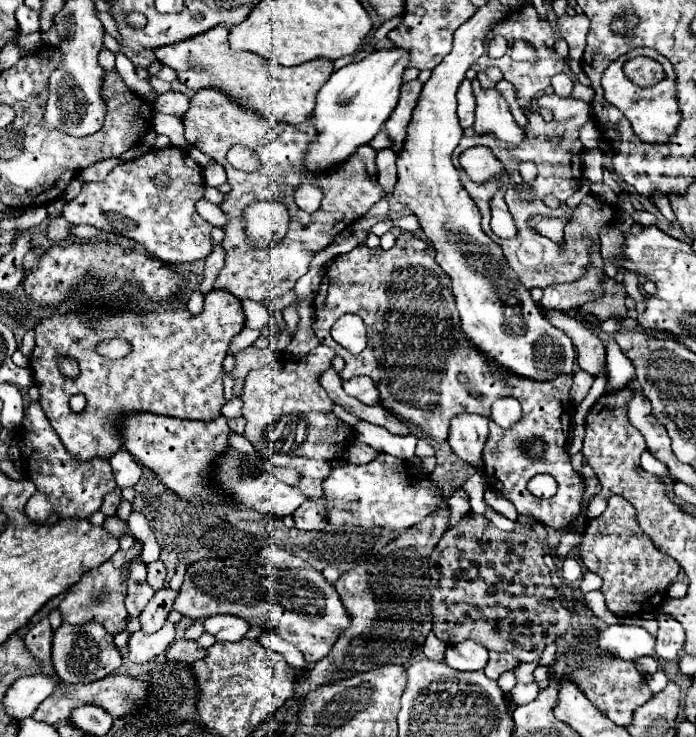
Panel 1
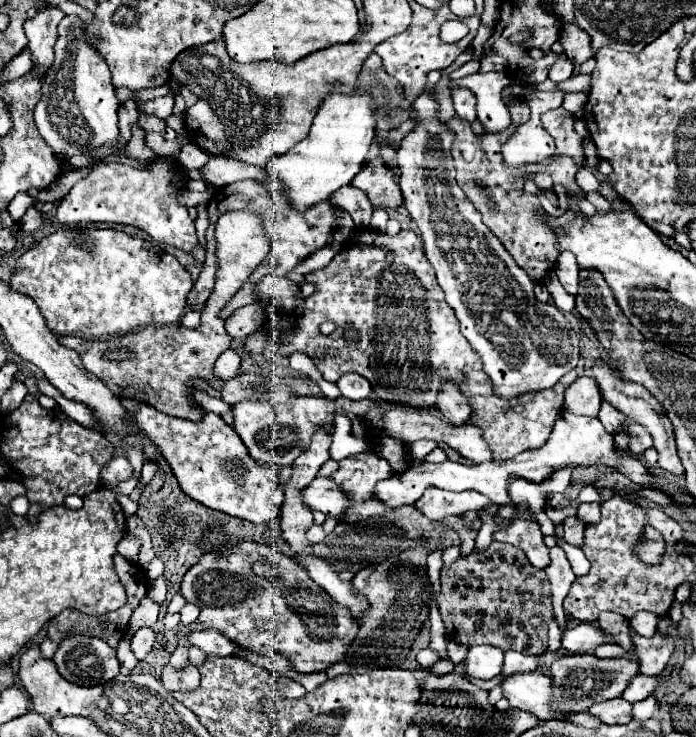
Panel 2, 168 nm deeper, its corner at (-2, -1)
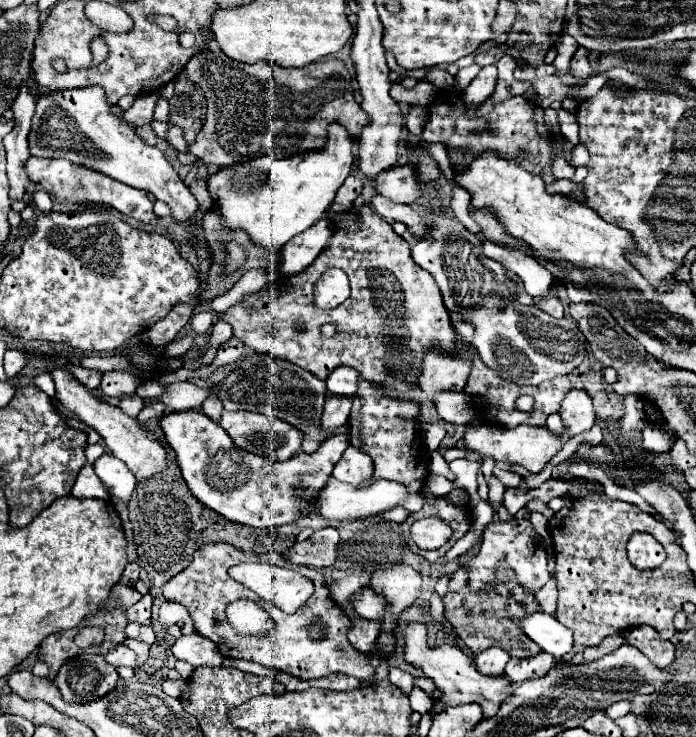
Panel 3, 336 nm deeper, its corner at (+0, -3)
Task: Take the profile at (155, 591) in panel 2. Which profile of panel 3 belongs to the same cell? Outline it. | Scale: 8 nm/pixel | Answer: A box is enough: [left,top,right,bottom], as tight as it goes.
[126,594,152,624]

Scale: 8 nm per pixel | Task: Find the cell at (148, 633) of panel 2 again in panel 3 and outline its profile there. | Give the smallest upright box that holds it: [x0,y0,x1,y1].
[104,644,138,666]

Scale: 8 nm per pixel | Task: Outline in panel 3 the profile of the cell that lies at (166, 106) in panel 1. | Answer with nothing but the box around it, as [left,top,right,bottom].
[122,94,158,126]

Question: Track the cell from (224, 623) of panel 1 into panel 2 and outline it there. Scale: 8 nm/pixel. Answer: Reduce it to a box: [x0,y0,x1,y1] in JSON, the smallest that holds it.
[186,630,236,656]

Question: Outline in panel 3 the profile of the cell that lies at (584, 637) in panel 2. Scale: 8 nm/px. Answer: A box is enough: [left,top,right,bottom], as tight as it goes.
[520,612,574,658]

